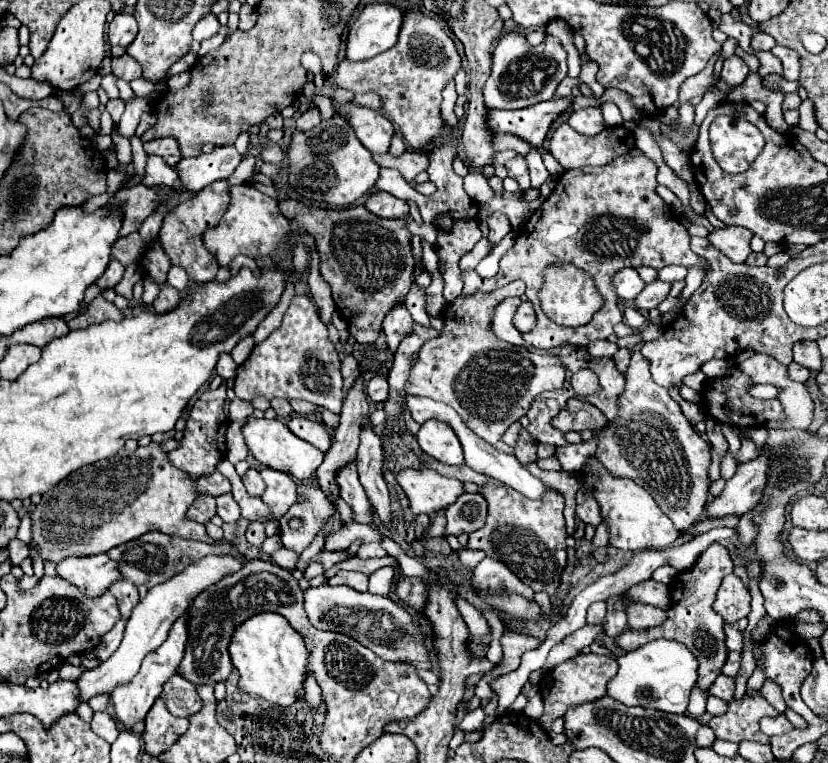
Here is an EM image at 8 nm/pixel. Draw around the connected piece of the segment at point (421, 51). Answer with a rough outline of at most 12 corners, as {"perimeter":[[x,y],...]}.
{"perimeter":[[405,11],[393,49],[343,59],[335,83],[377,93],[415,151],[443,135],[461,57],[439,21]]}

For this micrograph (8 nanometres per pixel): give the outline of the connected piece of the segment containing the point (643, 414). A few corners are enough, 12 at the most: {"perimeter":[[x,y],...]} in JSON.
{"perimeter":[[631,355],[599,461],[677,529],[709,495],[709,443]]}

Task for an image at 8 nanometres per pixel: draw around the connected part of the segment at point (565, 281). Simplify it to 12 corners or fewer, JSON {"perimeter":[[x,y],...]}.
{"perimeter":[[551,263],[537,295],[557,325],[587,325],[605,303],[577,265]]}

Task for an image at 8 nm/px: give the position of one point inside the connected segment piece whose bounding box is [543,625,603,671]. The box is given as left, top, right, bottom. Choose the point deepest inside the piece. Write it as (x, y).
(572, 645)

